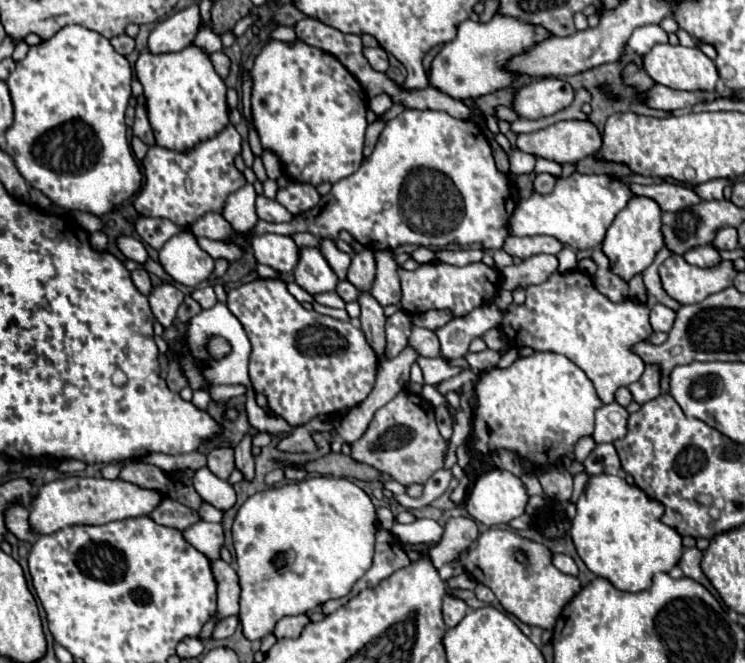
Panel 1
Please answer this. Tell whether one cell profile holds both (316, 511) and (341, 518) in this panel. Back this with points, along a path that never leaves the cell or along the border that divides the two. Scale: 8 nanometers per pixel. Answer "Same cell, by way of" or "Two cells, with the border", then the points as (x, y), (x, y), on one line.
Same cell, by way of (324, 519)

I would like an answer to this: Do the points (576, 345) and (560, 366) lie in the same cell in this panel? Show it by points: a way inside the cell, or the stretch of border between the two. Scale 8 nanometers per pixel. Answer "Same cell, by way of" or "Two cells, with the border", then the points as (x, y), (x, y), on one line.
Two cells, with the border (535, 352), (556, 352), (557, 354), (567, 356), (591, 380), (595, 387), (596, 395), (599, 396), (599, 400), (604, 405)

